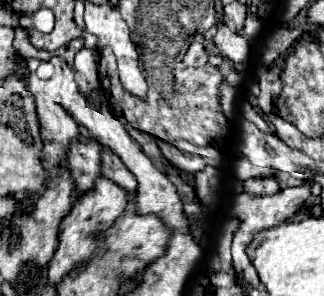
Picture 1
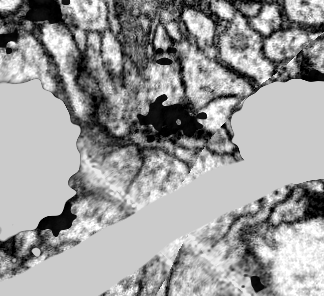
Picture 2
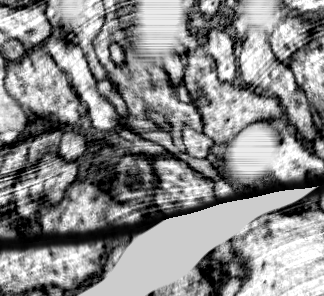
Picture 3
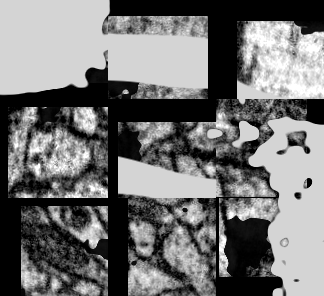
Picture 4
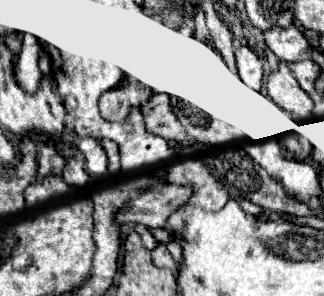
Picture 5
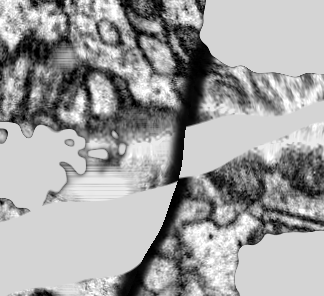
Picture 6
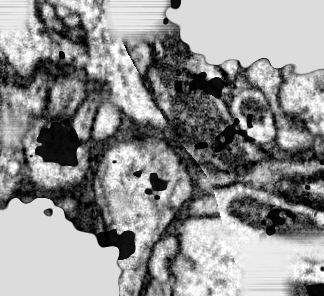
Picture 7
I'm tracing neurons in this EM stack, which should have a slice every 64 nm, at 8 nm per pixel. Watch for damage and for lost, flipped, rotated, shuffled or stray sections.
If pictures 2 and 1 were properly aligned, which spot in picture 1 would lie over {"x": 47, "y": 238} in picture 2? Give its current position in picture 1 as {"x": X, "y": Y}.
{"x": 84, "y": 248}

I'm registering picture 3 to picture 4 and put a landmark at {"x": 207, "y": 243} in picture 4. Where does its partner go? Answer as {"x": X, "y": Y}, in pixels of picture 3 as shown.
{"x": 282, "y": 49}

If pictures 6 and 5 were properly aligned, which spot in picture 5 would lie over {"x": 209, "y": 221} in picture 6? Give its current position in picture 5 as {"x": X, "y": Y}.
{"x": 197, "y": 204}

